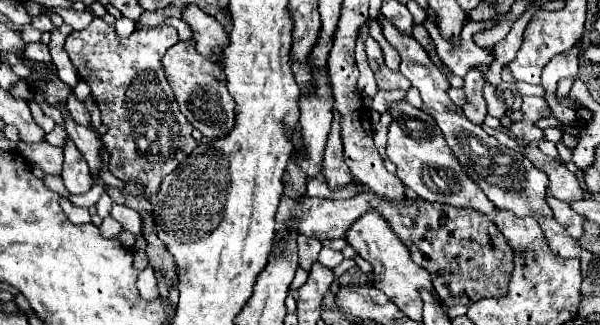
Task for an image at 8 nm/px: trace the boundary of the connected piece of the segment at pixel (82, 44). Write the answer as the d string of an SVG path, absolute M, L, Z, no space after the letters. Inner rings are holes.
M93 19L83 31L73 31L65 41L71 63L91 87L101 119L109 125L103 141L111 153L111 173L121 181L135 177L145 181L147 199L155 195L165 175L175 171L197 147L191 135L193 125L181 113L161 63L165 51L177 41L177 29L169 25L143 27L123 39L111 25L99 19Z

